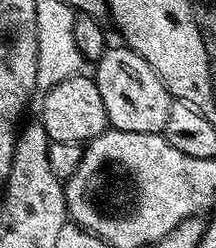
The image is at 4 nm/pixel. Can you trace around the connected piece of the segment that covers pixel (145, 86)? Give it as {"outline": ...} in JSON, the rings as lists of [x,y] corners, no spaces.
{"outline":[[[117,44],[116,47],[113,45],[106,49],[94,68],[98,92],[102,92],[102,104],[106,104],[106,116],[111,129],[143,134],[163,131],[170,95],[154,68],[150,68],[142,56],[123,44]]]}

